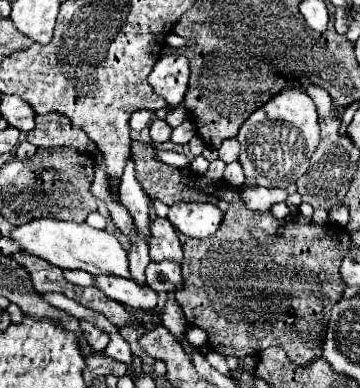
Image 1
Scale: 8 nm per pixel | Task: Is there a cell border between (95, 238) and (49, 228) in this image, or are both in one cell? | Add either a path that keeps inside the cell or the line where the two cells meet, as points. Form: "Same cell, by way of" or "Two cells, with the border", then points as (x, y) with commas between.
Same cell, by way of (72, 231)

